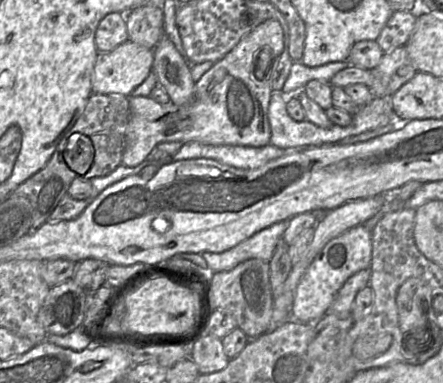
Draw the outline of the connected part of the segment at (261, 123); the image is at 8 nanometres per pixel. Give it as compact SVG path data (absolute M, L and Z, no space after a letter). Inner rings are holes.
M269 19L257 26L251 33L244 36L240 42L221 60L214 65L195 83L195 95L192 102L185 105L175 105L172 102L160 104L150 96L129 96L130 118L126 131L125 149L122 164L135 167L148 159L152 150L162 142L199 142L205 145L249 146L263 147L270 144L271 130L268 119L268 109L272 94L271 80L259 81L254 75L253 56L258 49L268 47L273 54L273 65L277 66L284 49L284 34L277 20Z

